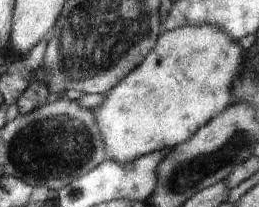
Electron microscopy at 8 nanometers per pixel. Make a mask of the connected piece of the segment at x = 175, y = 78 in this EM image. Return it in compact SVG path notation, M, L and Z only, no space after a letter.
M216 25L182 26L162 32L149 56L121 84L110 89L106 99L94 108L104 138L108 160L130 163L138 157L176 147L192 139L198 129L236 102L236 71L240 69L242 49L224 29Z

